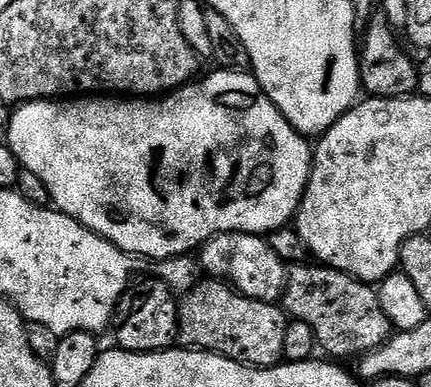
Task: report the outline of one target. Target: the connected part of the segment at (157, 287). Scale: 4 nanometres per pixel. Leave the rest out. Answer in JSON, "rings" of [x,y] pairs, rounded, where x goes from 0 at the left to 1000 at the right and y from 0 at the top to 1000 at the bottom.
{"rings":[[[316,721],[267,796],[262,860],[290,910],[385,910],[415,876],[415,775],[383,724]]]}

